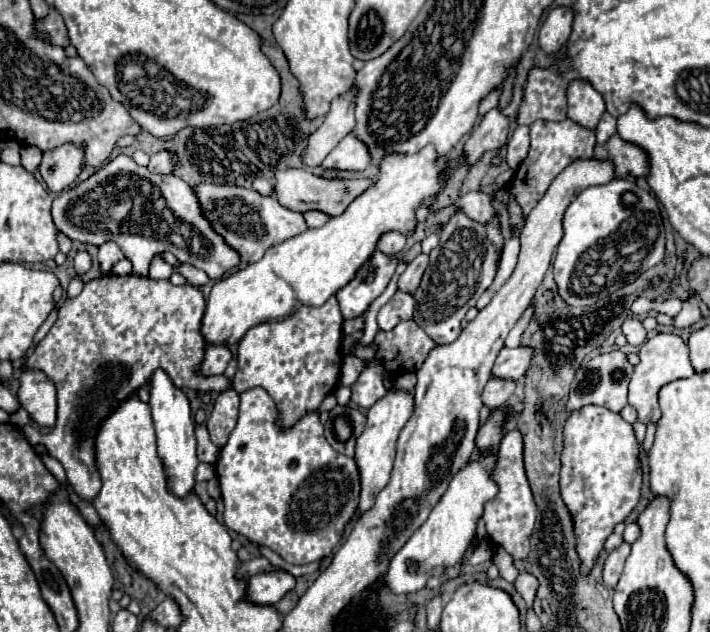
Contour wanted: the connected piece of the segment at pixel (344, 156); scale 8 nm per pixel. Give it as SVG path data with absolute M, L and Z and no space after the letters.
M348 134L346 138L342 138L338 142L338 146L324 158L324 162L320 166L358 172L358 170L364 170L368 164L370 164L368 150L364 148L364 144L360 144L360 140L356 140L356 136Z

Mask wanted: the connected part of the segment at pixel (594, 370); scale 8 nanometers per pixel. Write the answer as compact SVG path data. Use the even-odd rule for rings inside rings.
M614 350L614 352L608 352L608 354L600 354L592 360L586 360L572 384L570 384L570 398L568 398L568 404L566 404L566 410L568 414L584 408L584 406L590 406L590 404L596 404L596 406L606 406L610 408L612 412L620 412L628 402L626 402L626 392L628 392L628 380L632 376L632 364L626 360L626 354L620 352L620 350Z

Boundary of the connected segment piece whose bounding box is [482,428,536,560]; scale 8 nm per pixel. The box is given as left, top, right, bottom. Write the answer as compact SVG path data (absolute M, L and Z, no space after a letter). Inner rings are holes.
M514 428L510 432L506 432L502 444L500 444L500 458L498 464L492 472L492 478L498 482L500 492L496 496L496 500L488 502L484 506L484 522L486 522L486 530L490 534L490 540L504 546L508 554L512 554L514 560L526 558L528 550L530 550L530 536L534 530L534 522L536 522L536 502L526 478L526 470L524 470L524 442L522 442L522 434Z

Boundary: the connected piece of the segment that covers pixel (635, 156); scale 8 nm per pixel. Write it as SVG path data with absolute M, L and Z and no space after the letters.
M614 134L608 144L596 146L594 148L596 158L610 158L616 164L616 176L626 178L626 176L648 176L650 164L648 164L648 154L640 146L622 140L618 134Z

